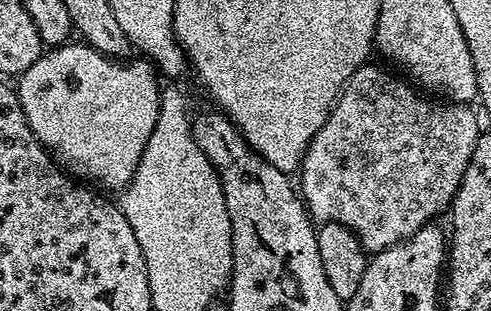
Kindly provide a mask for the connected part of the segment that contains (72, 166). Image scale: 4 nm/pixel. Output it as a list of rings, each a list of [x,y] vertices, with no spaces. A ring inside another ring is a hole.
[[[65,42],[45,51],[40,59],[23,69],[18,80],[20,105],[32,133],[48,149],[52,159],[73,177],[84,182],[97,180],[100,184],[127,185],[160,113],[162,87],[156,81],[158,73],[147,59],[136,58],[133,64],[124,64],[128,62],[117,62],[88,44],[72,43]]]

